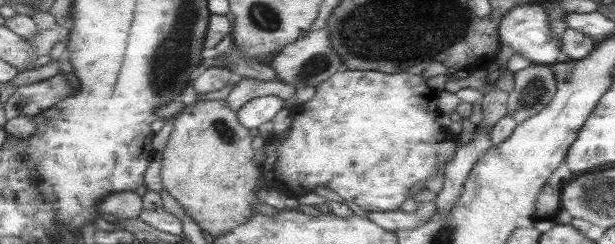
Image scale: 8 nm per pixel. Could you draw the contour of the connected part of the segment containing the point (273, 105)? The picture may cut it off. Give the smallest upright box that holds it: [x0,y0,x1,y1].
[235,96,283,130]

